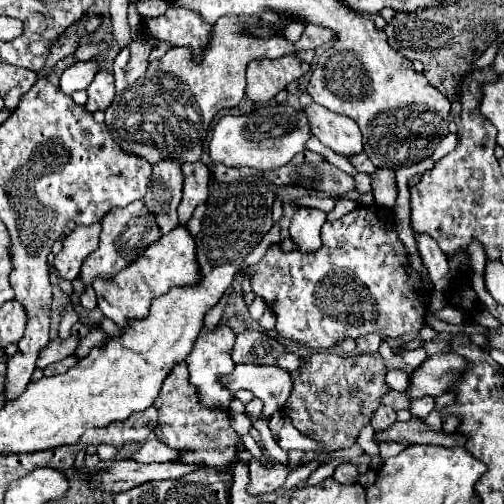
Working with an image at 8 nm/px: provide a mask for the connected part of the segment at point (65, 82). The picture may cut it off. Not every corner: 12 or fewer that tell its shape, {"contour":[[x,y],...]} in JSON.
{"contour":[[97,60],[75,62],[61,74],[65,94],[87,88],[99,72]]}

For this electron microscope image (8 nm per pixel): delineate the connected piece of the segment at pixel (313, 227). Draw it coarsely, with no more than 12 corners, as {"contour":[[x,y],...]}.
{"contour":[[301,206],[289,234],[301,252],[321,246],[325,212]]}

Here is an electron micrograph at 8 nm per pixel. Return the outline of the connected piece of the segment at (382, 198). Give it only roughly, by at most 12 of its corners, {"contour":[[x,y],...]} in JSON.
{"contour":[[389,168],[371,174],[377,206],[393,210],[397,198],[395,172]]}

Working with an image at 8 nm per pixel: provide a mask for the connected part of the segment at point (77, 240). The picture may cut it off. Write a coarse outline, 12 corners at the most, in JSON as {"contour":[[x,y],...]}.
{"contour":[[99,222],[77,226],[51,264],[73,282],[97,250]]}

